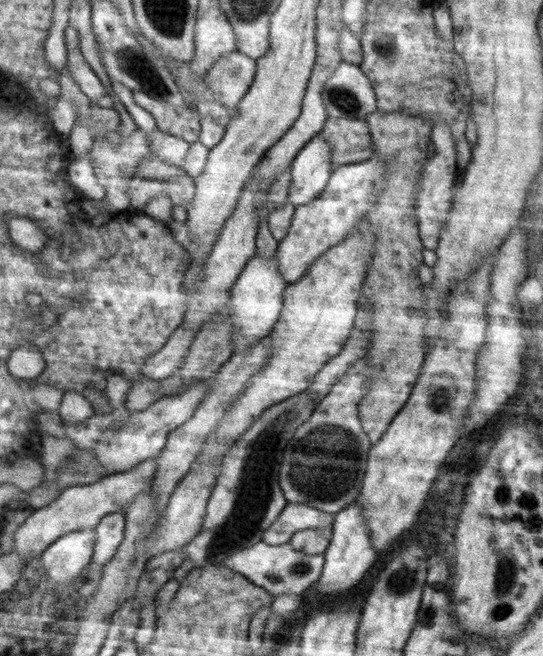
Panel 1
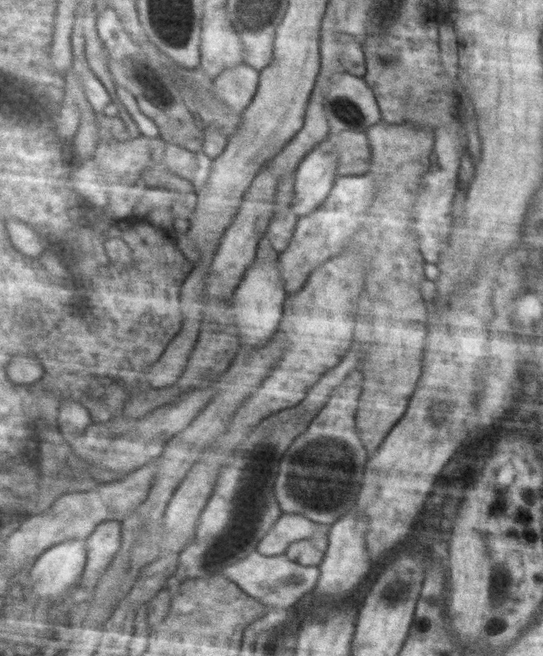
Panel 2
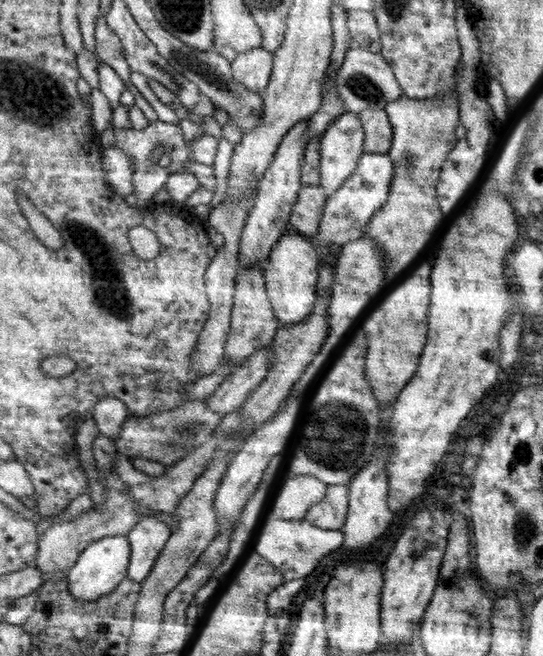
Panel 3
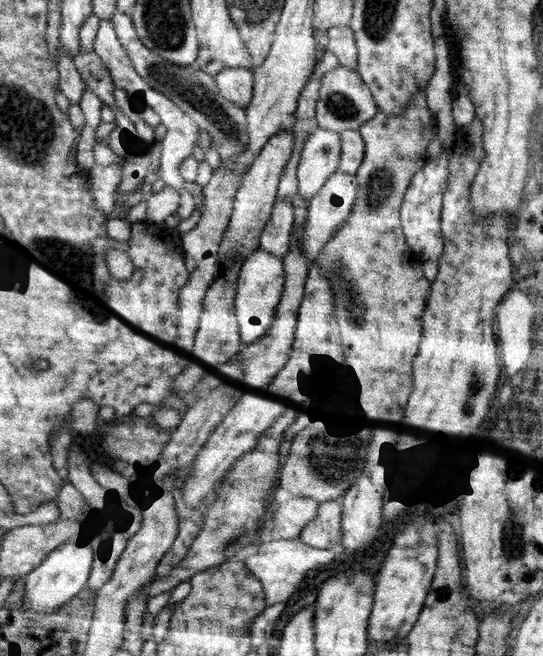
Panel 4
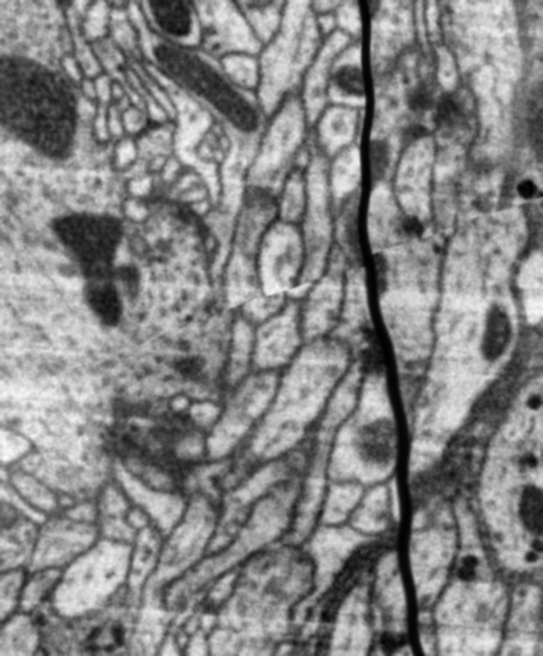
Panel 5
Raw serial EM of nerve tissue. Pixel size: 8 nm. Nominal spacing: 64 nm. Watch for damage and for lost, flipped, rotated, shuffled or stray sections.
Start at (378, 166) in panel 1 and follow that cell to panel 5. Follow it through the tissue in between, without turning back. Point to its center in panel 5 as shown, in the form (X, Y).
(349, 169)

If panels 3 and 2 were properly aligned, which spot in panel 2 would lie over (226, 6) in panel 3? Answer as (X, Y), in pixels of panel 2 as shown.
(216, 23)

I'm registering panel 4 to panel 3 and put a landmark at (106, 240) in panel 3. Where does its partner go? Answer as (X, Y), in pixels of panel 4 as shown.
(78, 259)

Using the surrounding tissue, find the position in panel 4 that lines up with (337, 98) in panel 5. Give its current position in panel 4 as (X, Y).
(325, 121)

